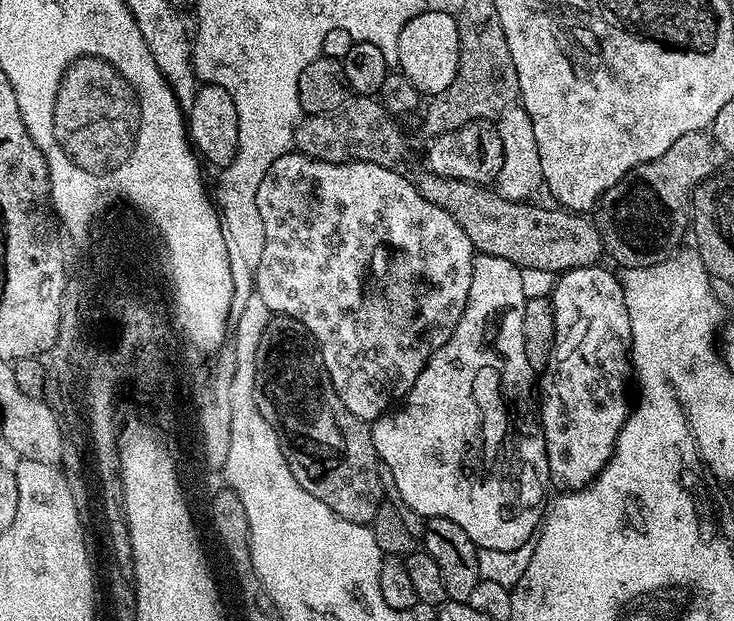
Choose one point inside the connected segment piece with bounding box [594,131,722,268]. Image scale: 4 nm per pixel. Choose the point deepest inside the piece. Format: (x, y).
(642, 218)

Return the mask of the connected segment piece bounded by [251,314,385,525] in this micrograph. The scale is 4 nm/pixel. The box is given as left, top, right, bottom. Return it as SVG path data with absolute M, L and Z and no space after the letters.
M269 315L266 330L262 330L262 338L256 347L256 369L254 370L254 386L251 403L270 422L274 434L278 434L278 442L282 446L282 454L290 466L290 474L318 502L326 502L334 514L346 518L346 522L371 525L374 514L378 514L381 504L385 503L382 485L378 480L380 461L376 459L371 427L360 420L338 398L334 386L330 382L330 374L326 370L326 362L320 353L316 339L298 322L289 316Z

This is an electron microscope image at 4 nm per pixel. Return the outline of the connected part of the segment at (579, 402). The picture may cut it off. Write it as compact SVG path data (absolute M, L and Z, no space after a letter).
M593 266L591 268L575 268L569 272L559 273L558 279L560 280L557 284L553 283L550 288L550 299L552 302L552 313L556 319L556 345L552 347L552 353L550 354L550 362L545 366L543 372L539 373L538 376L538 419L542 430L544 431L544 441L546 442L546 454L548 455L548 479L553 485L556 484L560 487L560 490L575 490L577 488L584 488L586 485L591 484L596 476L608 465L610 458L612 457L612 451L616 448L618 442L618 434L622 430L622 426L626 422L628 413L630 411L630 400L628 404L628 380L630 384L630 377L633 375L634 369L632 367L632 323L630 322L630 314L628 313L628 307L626 306L626 298L624 297L624 291L620 285L617 273L614 271L607 272L606 269L600 268L601 266Z

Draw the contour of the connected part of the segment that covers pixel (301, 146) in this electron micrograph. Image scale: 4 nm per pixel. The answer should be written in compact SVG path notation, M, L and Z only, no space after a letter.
M355 95L324 116L305 117L296 127L293 145L301 155L331 164L370 161L395 167L406 154L406 140L390 119L391 115L377 97Z

